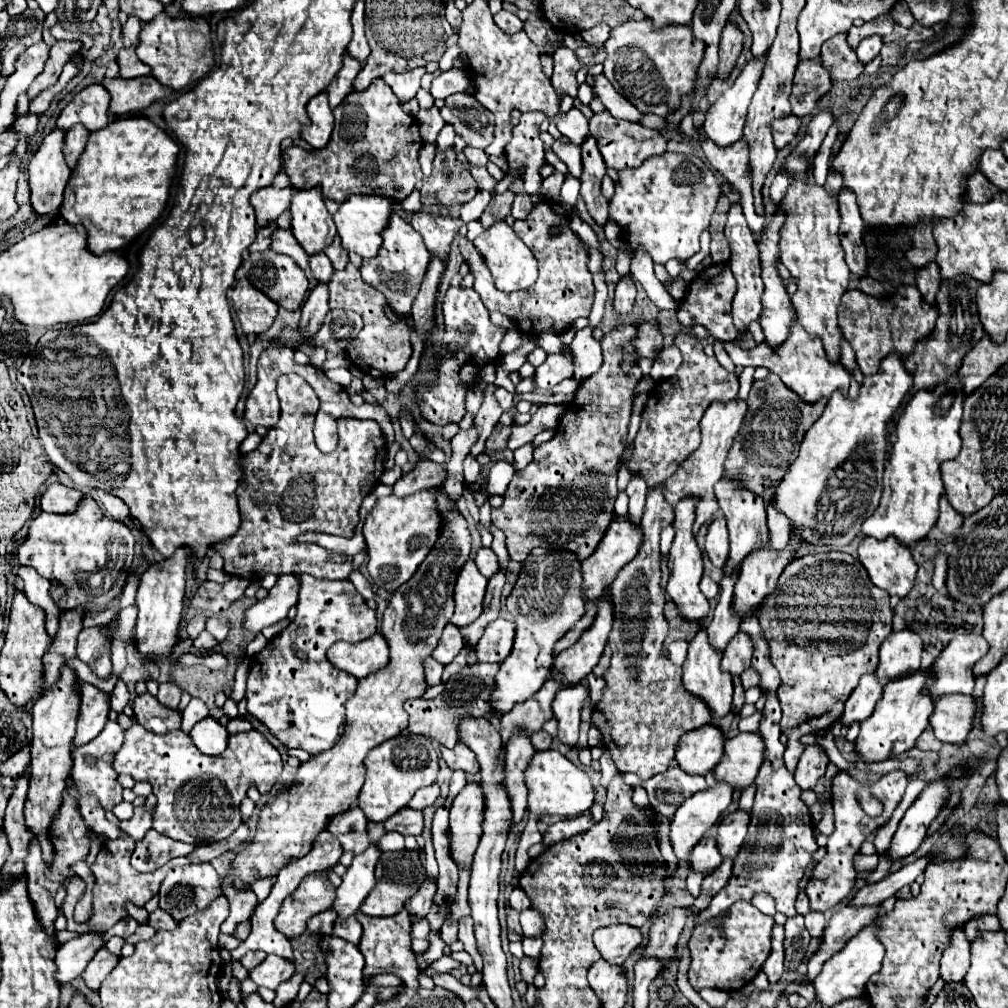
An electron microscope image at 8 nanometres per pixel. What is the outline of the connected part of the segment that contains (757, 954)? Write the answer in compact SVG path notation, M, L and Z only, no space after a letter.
M736 903L726 917L734 917L734 927L726 927L722 935L714 927L698 925L690 937L690 969L688 981L694 989L716 987L716 989L742 989L748 985L762 969L762 963L768 959L772 949L772 925L774 919L764 915L752 903Z

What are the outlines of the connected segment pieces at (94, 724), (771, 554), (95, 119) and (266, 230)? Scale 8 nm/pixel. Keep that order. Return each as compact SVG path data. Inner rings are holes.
M84 683L80 687L80 713L78 713L78 727L74 745L86 745L94 735L98 735L108 721L108 695L104 695L100 689L96 689L90 683Z
M792 525L792 527L790 527L790 541L788 541L786 549L776 551L776 549L770 547L770 541L768 541L766 547L758 549L758 551L752 551L752 553L742 561L742 565L740 565L742 571L740 571L740 577L738 577L738 583L736 583L736 591L734 591L734 607L738 609L740 617L742 617L742 613L746 613L746 611L758 609L758 605L762 603L762 599L764 599L766 595L770 595L770 593L776 589L776 583L778 583L780 573L784 571L784 567L786 567L788 563L792 563L792 561L796 559L798 549L804 545L802 539L798 539L798 537L800 537L800 535L798 535L798 531L796 531L794 525Z
M92 83L74 95L74 99L58 115L56 125L64 131L76 123L82 123L88 131L102 129L108 125L108 103L110 93L100 83Z
M268 223L266 227L260 227L258 235L256 235L256 241L250 245L250 251L266 251L266 249L270 249L274 229L276 229L276 223Z

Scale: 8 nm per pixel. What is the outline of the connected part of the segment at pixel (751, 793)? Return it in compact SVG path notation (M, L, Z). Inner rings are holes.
M753 782L741 793L738 809L742 811L748 811L748 813L750 813L754 803L755 792L756 785L755 782Z

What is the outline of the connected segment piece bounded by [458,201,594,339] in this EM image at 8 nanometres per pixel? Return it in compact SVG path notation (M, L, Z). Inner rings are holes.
M540 201L526 219L514 221L514 233L530 247L538 259L540 277L530 289L512 293L500 291L494 285L492 273L488 271L486 261L478 249L472 245L472 241L468 241L468 237L460 237L460 253L470 265L470 273L474 275L474 291L480 295L486 309L508 315L516 325L520 325L518 331L532 339L538 339L538 335L544 331L562 333L572 327L578 317L588 317L594 303L594 283L588 269L588 251L584 249L582 239L570 229L568 217L556 213L548 201ZM554 229L558 229L556 235L552 233Z

